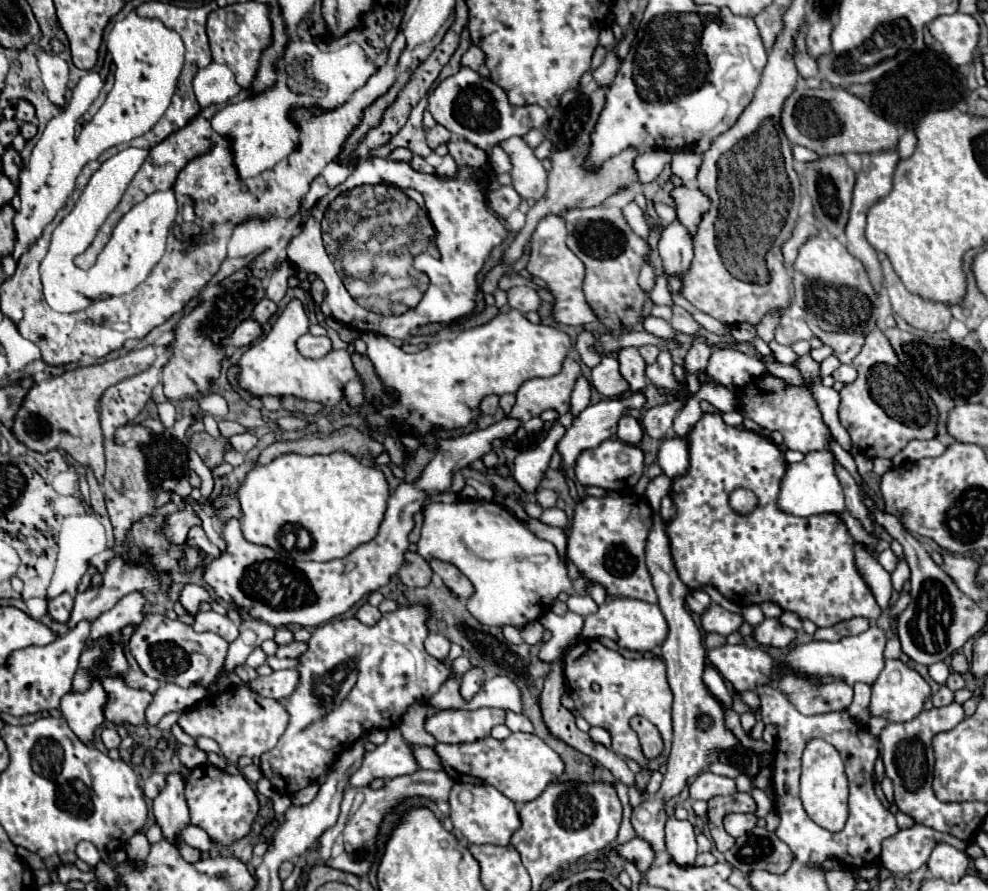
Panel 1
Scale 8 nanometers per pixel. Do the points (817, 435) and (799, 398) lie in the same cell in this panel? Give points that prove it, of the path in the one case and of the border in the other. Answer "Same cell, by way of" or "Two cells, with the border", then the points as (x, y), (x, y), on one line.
Same cell, by way of (807, 414)

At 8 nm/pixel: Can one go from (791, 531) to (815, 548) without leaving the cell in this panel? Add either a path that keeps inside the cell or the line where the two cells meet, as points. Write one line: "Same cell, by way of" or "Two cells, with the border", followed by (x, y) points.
Same cell, by way of (802, 543)

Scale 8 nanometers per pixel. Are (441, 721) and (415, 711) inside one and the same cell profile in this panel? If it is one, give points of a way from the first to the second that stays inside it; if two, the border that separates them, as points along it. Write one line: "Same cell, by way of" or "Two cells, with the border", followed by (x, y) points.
Two cells, with the border (431, 712), (429, 715), (427, 715), (425, 721), (425, 729), (426, 732), (429, 732), (438, 742)

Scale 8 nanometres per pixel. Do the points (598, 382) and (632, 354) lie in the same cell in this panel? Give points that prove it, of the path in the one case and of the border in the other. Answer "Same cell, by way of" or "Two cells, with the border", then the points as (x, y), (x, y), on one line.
Two cells, with the border (617, 358), (617, 361), (620, 363), (620, 374), (622, 374), (624, 380), (626, 380), (626, 382), (628, 382), (629, 384), (629, 392)

